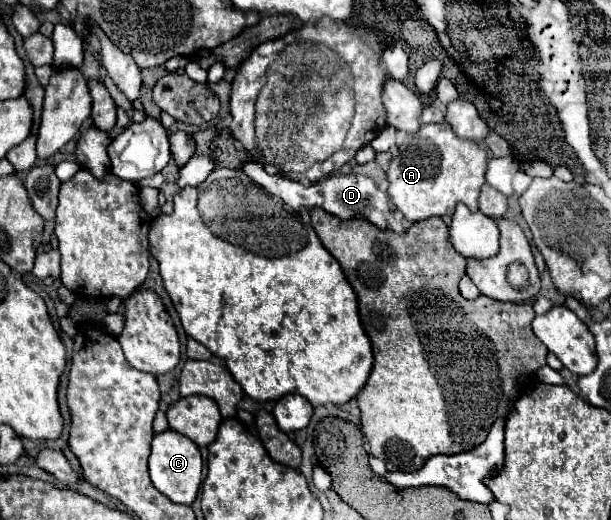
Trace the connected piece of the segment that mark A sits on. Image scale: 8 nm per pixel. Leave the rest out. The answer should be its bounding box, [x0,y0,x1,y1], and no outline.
[386,123,488,223]

